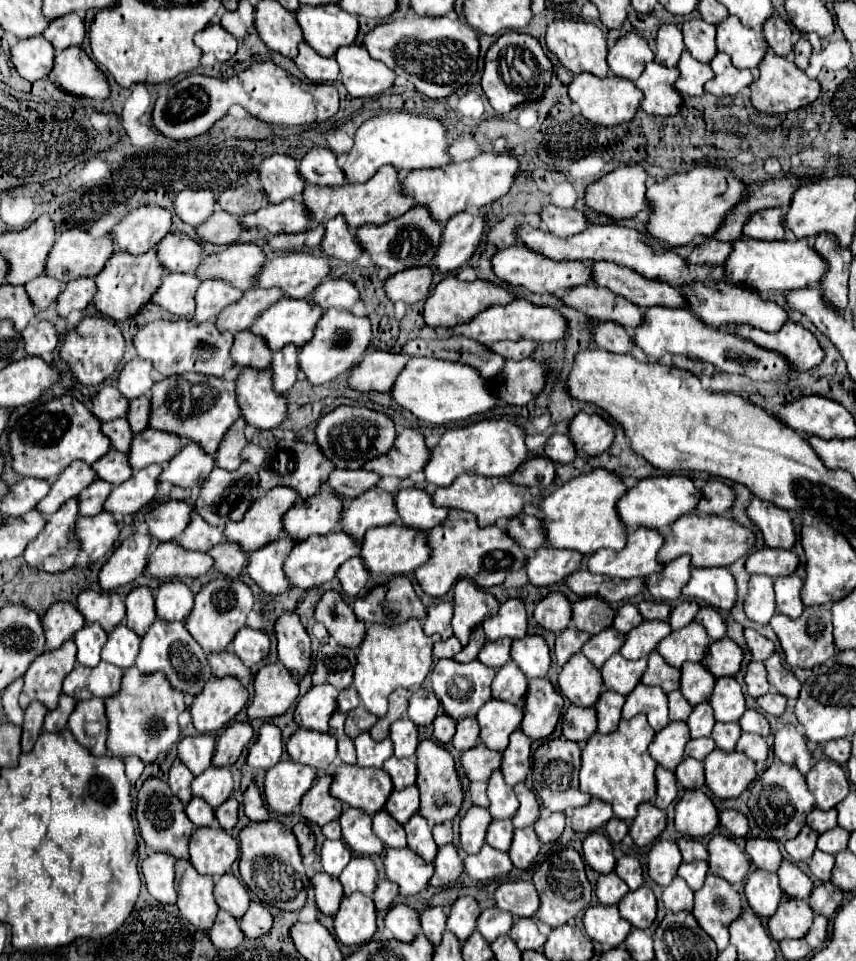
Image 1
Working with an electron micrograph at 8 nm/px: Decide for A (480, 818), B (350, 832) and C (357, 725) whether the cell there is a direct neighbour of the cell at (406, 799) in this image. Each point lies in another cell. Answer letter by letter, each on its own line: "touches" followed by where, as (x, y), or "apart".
A: apart
B: apart
C: apart

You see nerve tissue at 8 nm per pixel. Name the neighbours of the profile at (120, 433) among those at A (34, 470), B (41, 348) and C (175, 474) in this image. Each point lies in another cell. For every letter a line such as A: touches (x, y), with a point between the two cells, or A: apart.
A: touches (105, 435)
B: apart
C: apart

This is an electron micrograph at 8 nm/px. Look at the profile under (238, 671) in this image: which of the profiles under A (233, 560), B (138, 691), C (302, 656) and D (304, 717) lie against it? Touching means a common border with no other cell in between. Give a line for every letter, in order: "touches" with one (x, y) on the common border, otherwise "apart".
A: apart
B: apart
C: apart
D: apart

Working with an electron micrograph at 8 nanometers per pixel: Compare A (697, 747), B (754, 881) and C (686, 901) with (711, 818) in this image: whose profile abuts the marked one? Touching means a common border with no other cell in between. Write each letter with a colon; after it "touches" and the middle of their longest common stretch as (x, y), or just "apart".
A: apart
B: apart
C: apart

